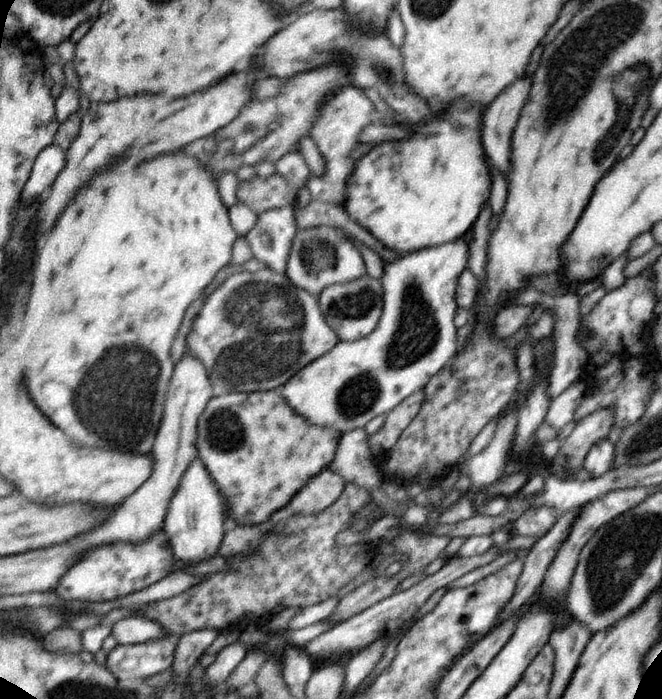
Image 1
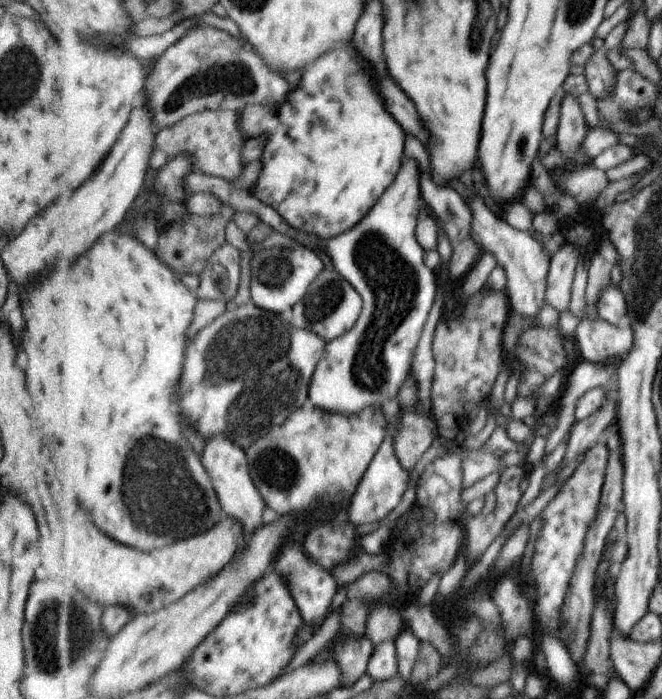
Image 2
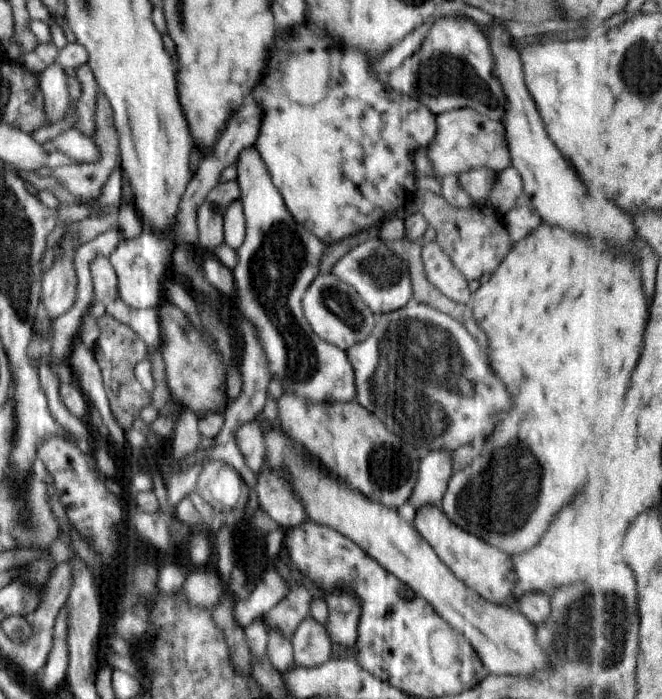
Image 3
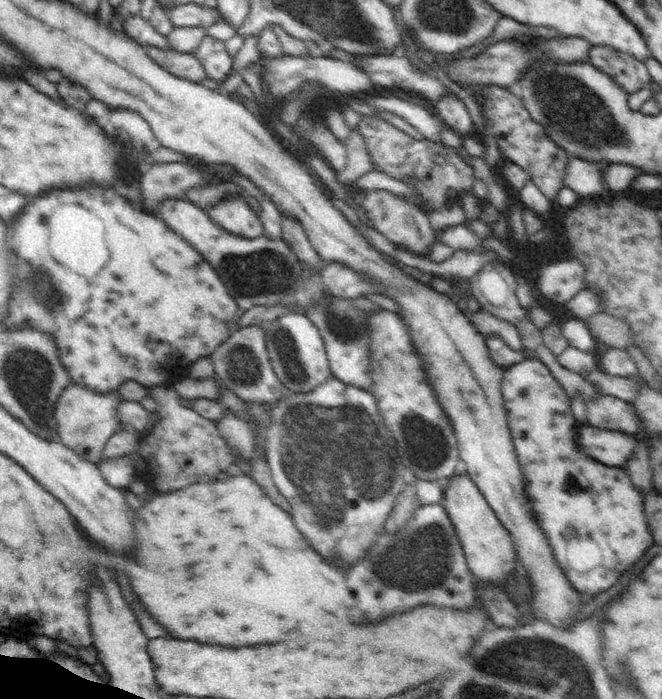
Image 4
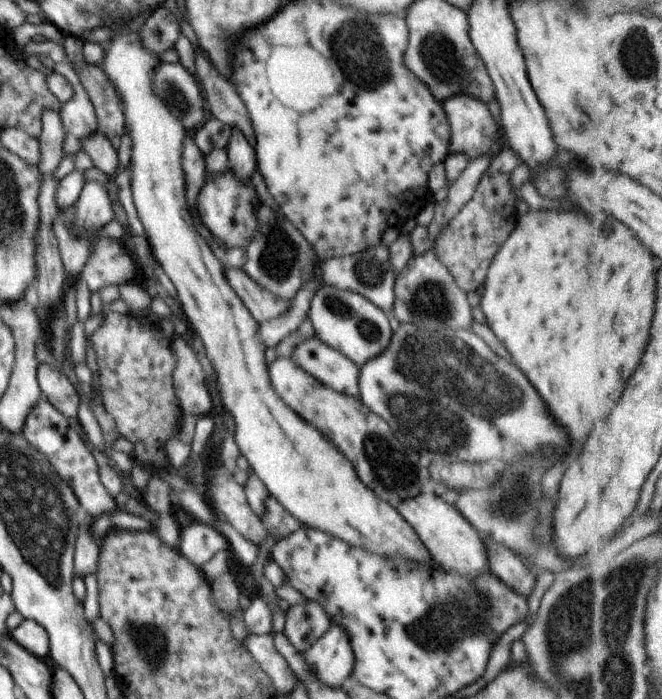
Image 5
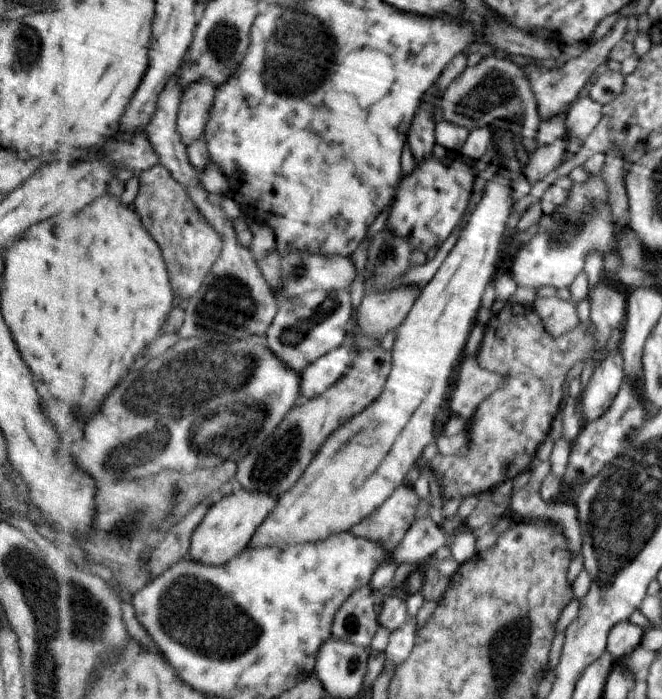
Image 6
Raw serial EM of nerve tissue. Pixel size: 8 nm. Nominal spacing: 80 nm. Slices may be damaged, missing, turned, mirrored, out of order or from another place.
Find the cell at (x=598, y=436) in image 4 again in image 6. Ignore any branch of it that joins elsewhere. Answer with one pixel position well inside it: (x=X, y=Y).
(x=342, y=667)

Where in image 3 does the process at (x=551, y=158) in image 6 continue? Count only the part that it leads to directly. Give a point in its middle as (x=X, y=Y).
(x=80, y=149)

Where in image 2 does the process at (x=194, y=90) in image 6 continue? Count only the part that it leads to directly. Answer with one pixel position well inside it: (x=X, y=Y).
(x=213, y=138)

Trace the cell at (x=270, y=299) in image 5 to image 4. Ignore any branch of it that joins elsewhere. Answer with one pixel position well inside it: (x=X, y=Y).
(x=294, y=233)

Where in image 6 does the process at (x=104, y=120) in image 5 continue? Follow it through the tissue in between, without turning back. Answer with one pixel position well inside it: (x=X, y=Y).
(x=558, y=89)

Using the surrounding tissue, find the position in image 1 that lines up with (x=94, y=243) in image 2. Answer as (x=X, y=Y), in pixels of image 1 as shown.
(x=173, y=143)

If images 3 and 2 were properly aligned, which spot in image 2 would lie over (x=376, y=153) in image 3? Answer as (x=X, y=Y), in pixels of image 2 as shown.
(x=285, y=153)

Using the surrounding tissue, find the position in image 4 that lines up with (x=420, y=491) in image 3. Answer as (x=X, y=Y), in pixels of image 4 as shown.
(x=439, y=478)

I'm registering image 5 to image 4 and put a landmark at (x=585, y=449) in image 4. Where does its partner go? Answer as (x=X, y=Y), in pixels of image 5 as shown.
(x=348, y=622)

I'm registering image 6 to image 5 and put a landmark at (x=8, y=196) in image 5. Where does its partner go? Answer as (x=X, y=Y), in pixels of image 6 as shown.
(x=653, y=196)

